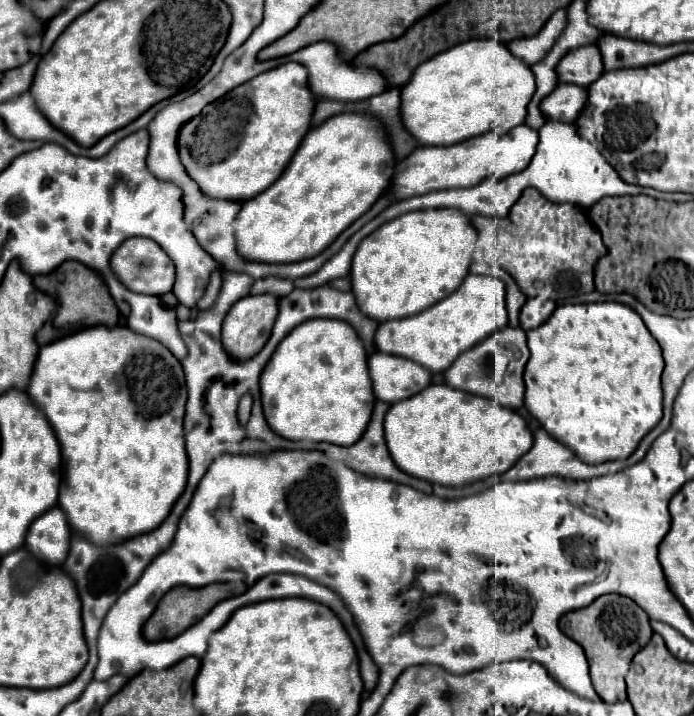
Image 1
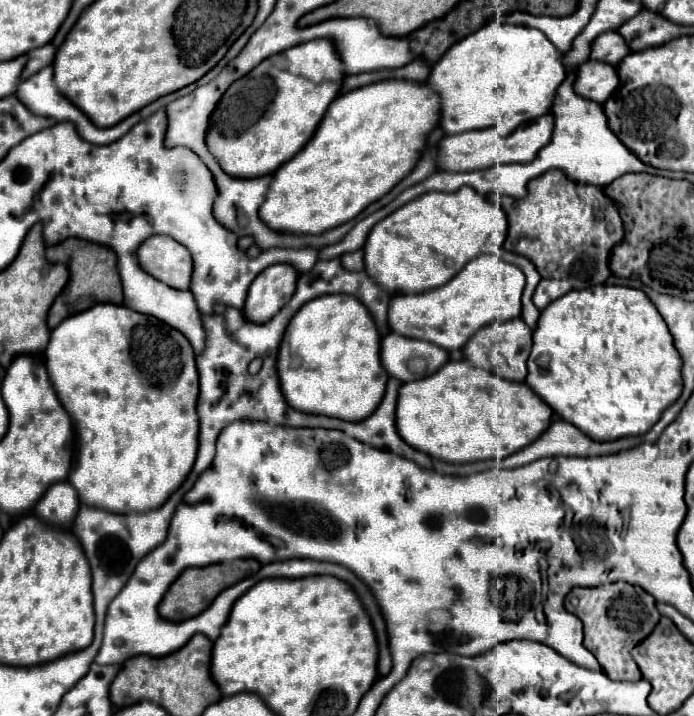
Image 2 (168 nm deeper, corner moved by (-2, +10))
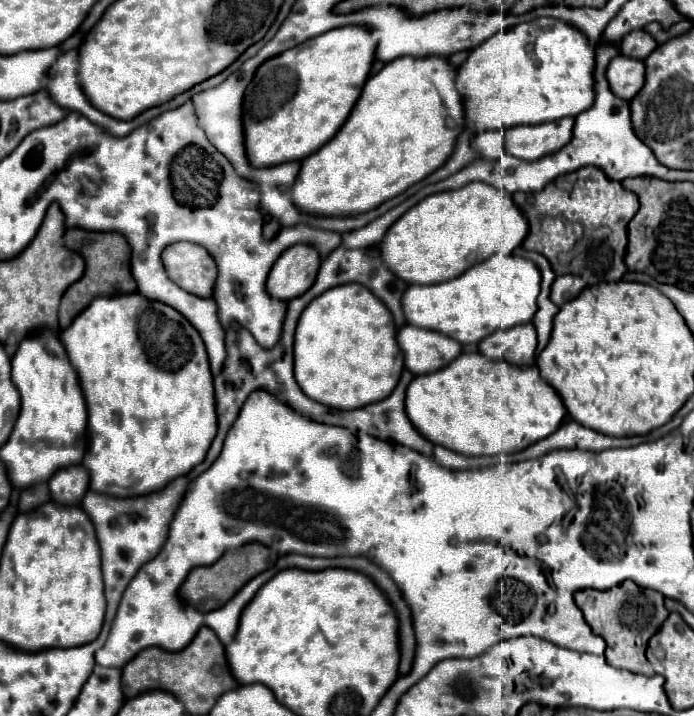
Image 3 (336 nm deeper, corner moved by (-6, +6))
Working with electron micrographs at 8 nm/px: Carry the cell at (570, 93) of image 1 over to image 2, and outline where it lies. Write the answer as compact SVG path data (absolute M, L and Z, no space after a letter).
M587 60L585 64L581 64L581 68L577 70L577 78L573 82L575 94L599 104L603 104L617 90L617 86L619 78L615 66L595 60Z

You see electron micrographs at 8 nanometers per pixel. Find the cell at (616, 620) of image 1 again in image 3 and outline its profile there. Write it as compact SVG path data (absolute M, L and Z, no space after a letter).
M625 580L623 584L619 584L611 590L589 588L589 590L579 590L575 594L575 602L581 608L587 624L593 628L595 634L603 636L607 642L607 650L605 650L607 662L615 668L623 668L623 670L629 670L635 674L645 674L645 676L655 674L645 656L647 640L661 628L661 624L669 616L663 600L665 600L665 596L659 594L657 590L641 588L631 580Z

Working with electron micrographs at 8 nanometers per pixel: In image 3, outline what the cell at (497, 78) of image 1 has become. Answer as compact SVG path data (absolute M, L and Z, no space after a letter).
M535 18L491 36L471 50L471 56L457 72L457 88L465 96L469 126L499 130L521 124L545 124L585 112L595 102L595 48L597 42L587 40L585 32L555 18Z

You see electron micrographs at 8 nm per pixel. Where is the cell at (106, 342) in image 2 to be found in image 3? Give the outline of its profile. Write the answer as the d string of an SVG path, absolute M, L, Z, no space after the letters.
M131 292L131 294L119 294L119 296L101 296L95 298L75 320L73 324L63 330L63 344L67 348L67 354L75 366L75 370L79 372L79 380L81 380L81 388L85 394L85 402L87 402L87 412L89 412L89 434L91 434L91 444L89 444L89 452L83 458L83 466L89 470L91 476L91 490L95 492L105 492L117 498L125 498L125 496L141 496L141 494L149 494L149 492L157 492L163 486L167 486L171 480L175 480L177 476L187 474L193 466L197 466L209 446L211 440L217 434L217 408L215 408L215 388L213 388L213 376L211 376L211 368L209 368L209 358L205 352L205 344L199 336L199 332L193 328L193 324L175 308L159 302L159 300L149 300L139 292Z

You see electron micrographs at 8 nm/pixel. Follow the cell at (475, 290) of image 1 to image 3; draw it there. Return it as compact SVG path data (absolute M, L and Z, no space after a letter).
M493 254L485 262L475 264L449 282L433 286L409 286L401 304L409 324L443 332L461 344L471 344L483 340L491 332L531 322L537 310L537 296L541 290L539 284L541 272L531 260L521 256Z

